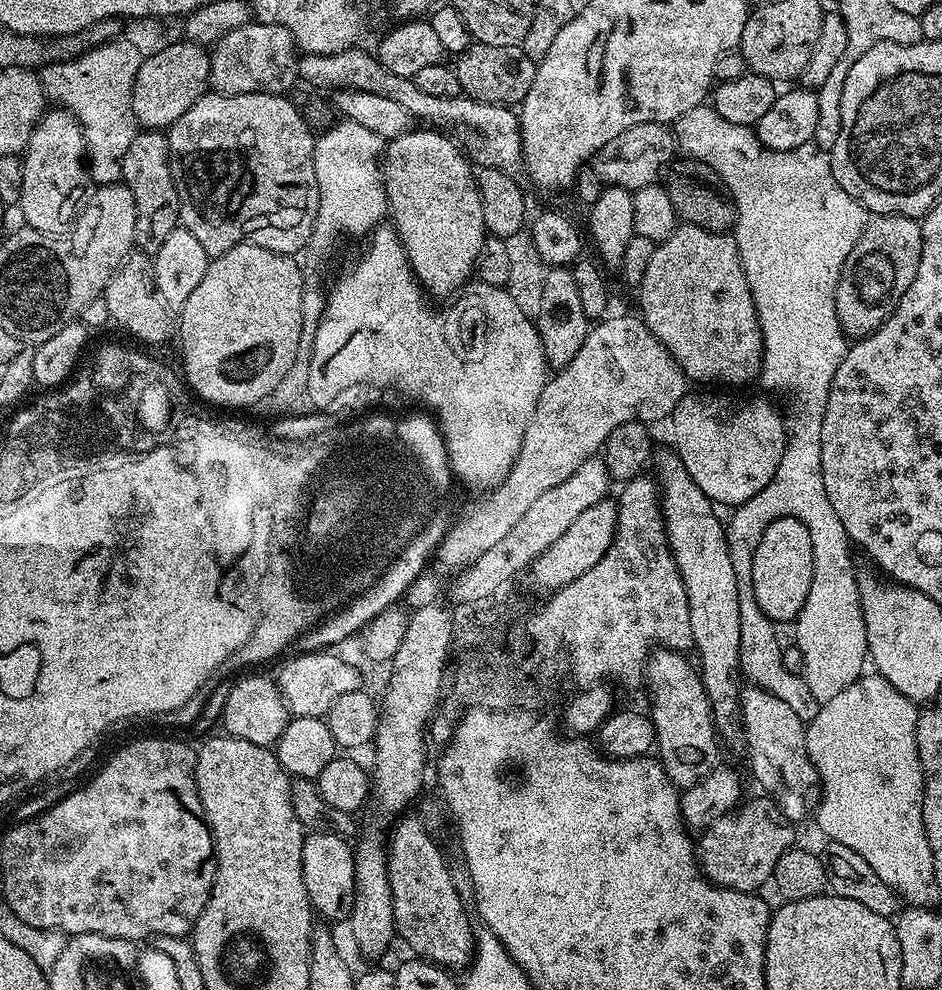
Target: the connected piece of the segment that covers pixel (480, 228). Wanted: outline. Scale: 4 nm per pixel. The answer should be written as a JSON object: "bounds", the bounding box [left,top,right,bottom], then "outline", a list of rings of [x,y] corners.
{"bounds":[382,130,486,298],"outline":[[[413,130],[387,141],[382,153],[384,189],[388,195],[391,227],[400,235],[412,272],[419,280],[421,288],[432,298],[448,295],[451,297],[473,279],[476,259],[486,235],[480,185],[467,155],[443,131],[424,131],[428,132]]]}

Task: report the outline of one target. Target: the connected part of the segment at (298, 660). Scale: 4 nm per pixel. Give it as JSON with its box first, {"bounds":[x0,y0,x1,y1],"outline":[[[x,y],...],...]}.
{"bounds":[274,650,362,717],"outline":[[[318,650],[322,652],[304,652],[301,656],[292,656],[280,668],[280,673],[275,673],[274,679],[277,688],[284,694],[289,713],[292,716],[318,716],[327,717],[330,706],[342,698],[342,694],[350,694],[350,690],[358,690],[362,687],[360,672],[348,660],[343,660],[340,656],[335,656],[335,651]]]}

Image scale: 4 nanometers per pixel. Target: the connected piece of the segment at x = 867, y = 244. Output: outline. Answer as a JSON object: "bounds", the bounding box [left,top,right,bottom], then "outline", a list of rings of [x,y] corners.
{"bounds":[836,216,922,338],"outline":[[[880,216],[865,228],[862,238],[850,250],[836,287],[838,322],[849,338],[869,336],[877,332],[894,314],[902,294],[914,282],[918,262],[922,258],[921,221],[911,216]]]}

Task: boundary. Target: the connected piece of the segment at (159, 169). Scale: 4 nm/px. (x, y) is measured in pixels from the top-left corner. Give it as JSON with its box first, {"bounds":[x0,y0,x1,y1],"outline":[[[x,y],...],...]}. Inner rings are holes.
{"bounds":[118,130,180,254],"outline":[[[140,130],[125,157],[121,159],[118,172],[123,183],[134,194],[136,221],[134,222],[135,247],[144,254],[154,254],[166,242],[170,230],[180,224],[180,199],[168,161],[168,137],[160,130]]]}

